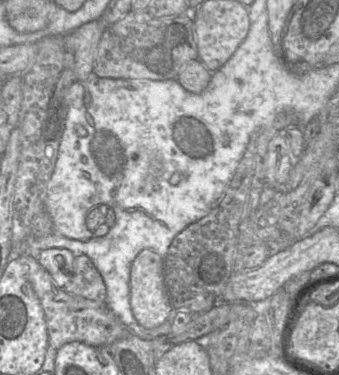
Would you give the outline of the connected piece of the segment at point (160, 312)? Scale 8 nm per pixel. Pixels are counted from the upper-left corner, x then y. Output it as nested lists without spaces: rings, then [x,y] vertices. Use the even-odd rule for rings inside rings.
[[[143,249],[131,265],[130,306],[145,329],[160,326],[175,311],[164,283],[163,258],[151,249]]]

